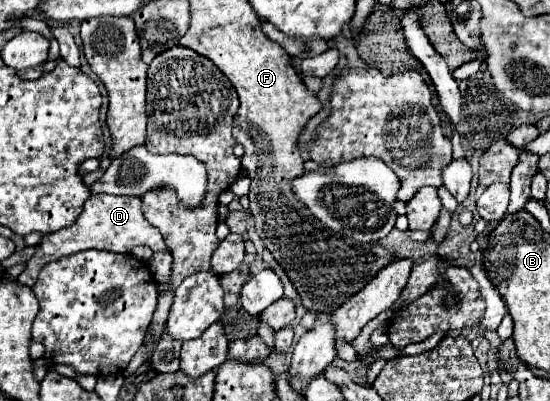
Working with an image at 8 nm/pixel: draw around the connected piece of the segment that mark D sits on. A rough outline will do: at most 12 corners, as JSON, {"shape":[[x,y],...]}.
{"shape":[[93,194],[75,224],[45,236],[19,274],[81,250],[167,250],[137,196]]}

